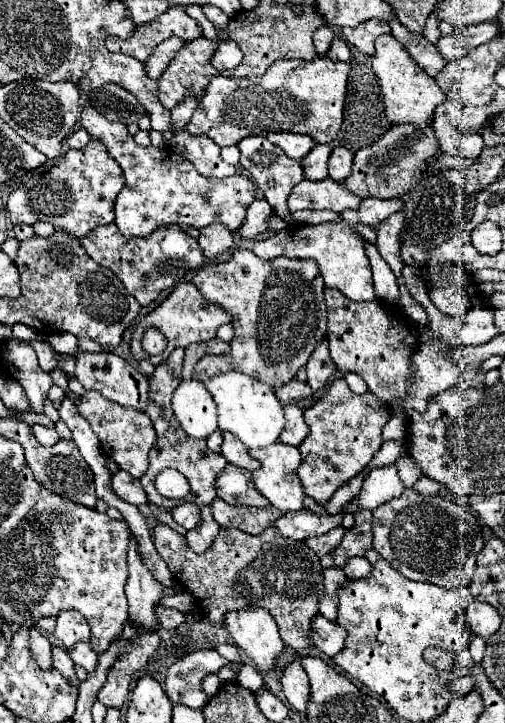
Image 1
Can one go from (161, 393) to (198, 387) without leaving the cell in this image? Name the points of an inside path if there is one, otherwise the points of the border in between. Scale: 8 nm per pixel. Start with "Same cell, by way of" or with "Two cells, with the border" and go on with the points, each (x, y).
Two cells, with the border (182, 380), (180, 385), (174, 390), (171, 399), (174, 416), (180, 423), (182, 430), (190, 438), (206, 440)

